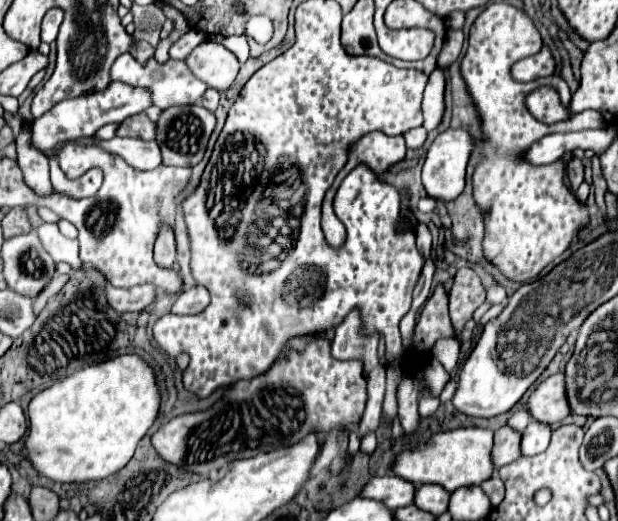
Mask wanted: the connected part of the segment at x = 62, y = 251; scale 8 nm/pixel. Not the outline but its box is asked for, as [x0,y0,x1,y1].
[36,224,82,268]

